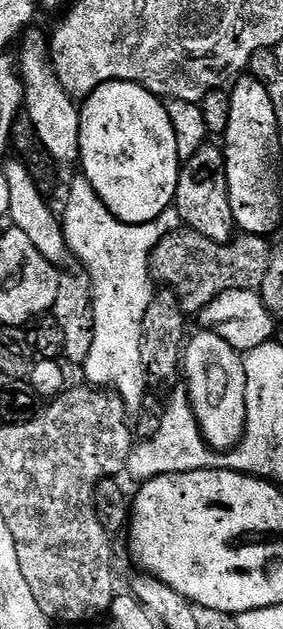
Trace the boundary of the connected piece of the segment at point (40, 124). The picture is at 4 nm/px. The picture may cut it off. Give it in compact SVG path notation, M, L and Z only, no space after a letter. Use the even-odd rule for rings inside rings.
M28 29L19 36L18 70L20 80L24 82L23 110L34 121L34 129L38 133L38 141L46 145L50 157L57 165L80 162L80 107L77 100L66 93L66 89L56 76L52 67L50 39L47 34Z

